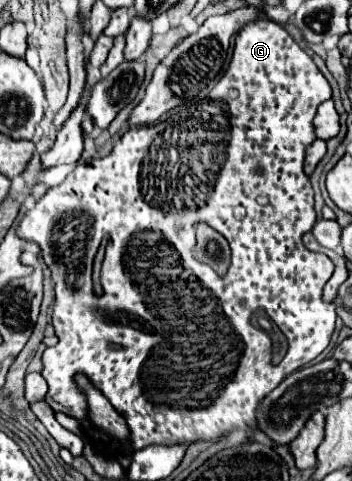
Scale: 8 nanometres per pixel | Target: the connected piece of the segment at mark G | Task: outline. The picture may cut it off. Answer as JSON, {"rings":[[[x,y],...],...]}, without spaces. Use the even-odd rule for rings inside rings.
{"rings":[[[262,17],[258,21],[252,21],[252,23],[244,25],[238,31],[232,61],[230,61],[226,73],[222,75],[222,79],[212,87],[212,91],[198,105],[194,105],[194,107],[190,105],[190,107],[172,111],[168,119],[164,119],[156,125],[132,127],[130,131],[124,133],[124,137],[120,141],[114,143],[114,149],[110,151],[110,155],[106,155],[102,159],[92,159],[90,163],[80,161],[76,165],[76,169],[64,179],[62,185],[48,189],[46,195],[34,205],[34,209],[30,209],[24,215],[24,219],[20,221],[16,233],[18,233],[18,237],[28,239],[28,241],[32,241],[40,247],[40,257],[48,265],[48,269],[52,271],[52,283],[54,283],[52,327],[54,327],[54,333],[58,337],[58,345],[48,347],[42,355],[42,363],[44,363],[42,377],[48,381],[46,403],[56,413],[64,413],[64,415],[70,415],[76,421],[80,421],[80,427],[84,429],[88,439],[92,439],[92,425],[88,421],[90,417],[88,417],[88,409],[84,405],[84,391],[74,381],[74,377],[78,373],[86,375],[92,381],[92,385],[96,389],[100,389],[108,397],[108,401],[114,405],[114,409],[126,419],[126,425],[130,429],[128,443],[130,443],[132,451],[138,451],[138,449],[144,449],[148,445],[196,443],[196,441],[202,441],[202,439],[216,439],[222,433],[230,433],[234,429],[256,429],[256,407],[258,407],[260,399],[264,399],[264,395],[268,395],[268,391],[278,387],[286,375],[290,375],[296,369],[300,369],[302,365],[310,363],[312,359],[316,359],[328,347],[330,337],[334,333],[336,305],[326,303],[322,299],[322,291],[324,291],[324,285],[328,283],[328,279],[332,277],[334,263],[326,255],[312,253],[302,245],[302,235],[312,231],[312,227],[316,223],[314,189],[310,185],[310,179],[304,175],[302,165],[304,165],[306,147],[316,139],[312,135],[312,119],[316,115],[316,109],[318,109],[320,103],[324,103],[330,97],[332,97],[332,89],[330,89],[326,77],[320,73],[320,69],[310,59],[310,55],[298,47],[298,43],[288,35],[288,31],[284,27],[280,27],[278,23],[272,23],[266,17]],[[260,197],[266,197],[268,201],[260,203],[258,201]],[[198,221],[210,223],[210,227],[216,229],[220,235],[224,235],[226,241],[230,243],[232,261],[230,261],[228,273],[224,277],[218,277],[214,271],[210,271],[210,267],[206,267],[202,263],[194,263],[194,257],[192,257],[192,247],[194,247],[194,241],[196,241],[194,225]],[[96,231],[110,233],[110,243],[108,243],[106,259],[104,259],[104,265],[102,265],[104,295],[94,299],[92,289],[88,289],[88,287],[82,289],[84,287],[82,283],[88,283],[86,279],[82,279],[82,281],[76,279],[76,283],[80,283],[80,285],[76,285],[78,289],[76,287],[66,289],[66,285],[68,285],[66,281],[68,281],[68,257],[70,257],[68,247],[72,247],[72,245],[74,247],[96,247]],[[256,309],[265,311],[267,317],[270,320],[272,319],[288,339],[288,353],[282,359],[282,363],[278,363],[278,365],[272,365],[272,341],[270,341],[270,337],[262,329],[252,327],[252,323],[250,323],[250,317]]]}

